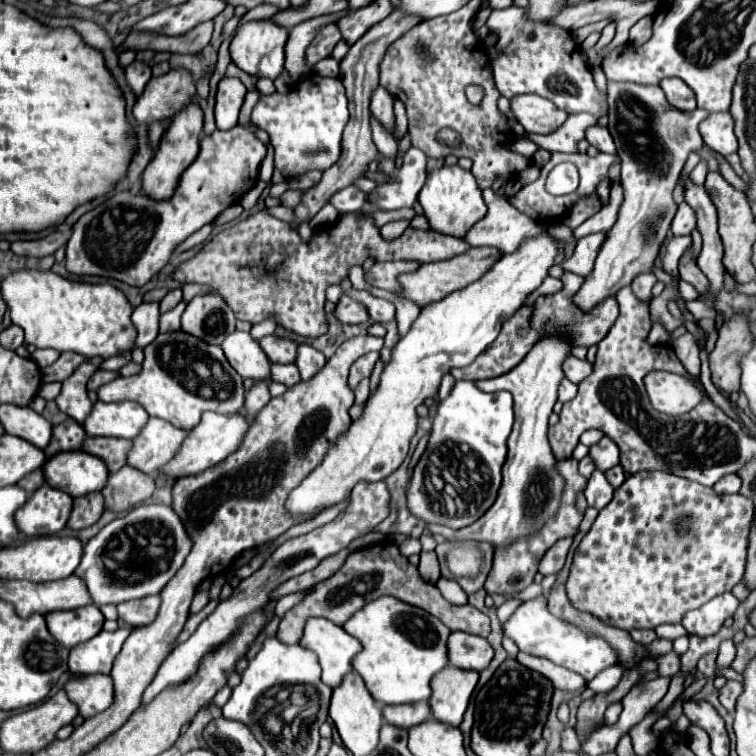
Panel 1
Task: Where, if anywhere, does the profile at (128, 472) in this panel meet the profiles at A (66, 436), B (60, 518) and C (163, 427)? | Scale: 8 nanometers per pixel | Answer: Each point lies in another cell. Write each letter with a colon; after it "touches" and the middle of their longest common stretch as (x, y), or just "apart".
A: apart
B: apart
C: touches (140, 470)

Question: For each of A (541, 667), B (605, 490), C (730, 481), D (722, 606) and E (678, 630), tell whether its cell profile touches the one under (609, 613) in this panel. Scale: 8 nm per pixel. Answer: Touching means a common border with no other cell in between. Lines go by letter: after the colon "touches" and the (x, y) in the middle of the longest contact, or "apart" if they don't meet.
A: apart
B: touches (609, 502)
C: touches (722, 494)
D: touches (703, 604)
E: touches (667, 623)

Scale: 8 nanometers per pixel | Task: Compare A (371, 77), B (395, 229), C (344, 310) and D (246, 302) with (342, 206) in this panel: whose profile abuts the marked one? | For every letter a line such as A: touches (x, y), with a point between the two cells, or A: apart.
A: touches (339, 190)
B: apart
C: apart
D: touches (350, 212)

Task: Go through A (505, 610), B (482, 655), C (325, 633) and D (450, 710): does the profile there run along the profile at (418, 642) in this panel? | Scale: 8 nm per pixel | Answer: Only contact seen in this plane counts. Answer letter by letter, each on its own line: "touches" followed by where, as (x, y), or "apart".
A: apart
B: touches (447, 648)
C: touches (359, 643)
D: touches (431, 680)

